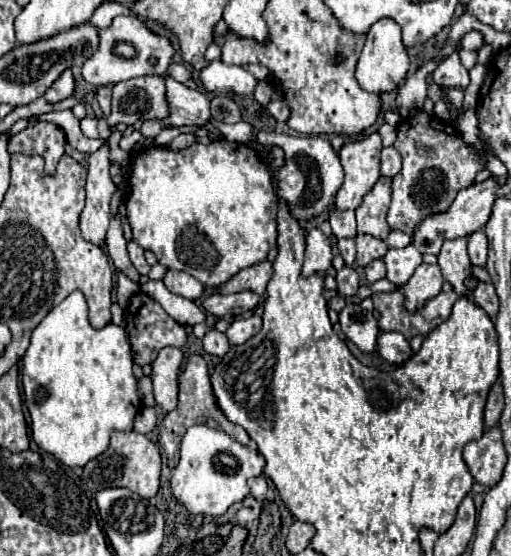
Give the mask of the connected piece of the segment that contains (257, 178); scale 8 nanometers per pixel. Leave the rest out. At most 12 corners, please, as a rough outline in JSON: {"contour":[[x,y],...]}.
{"contour":[[246,144],[130,154],[128,224],[220,288],[266,260],[276,194]]}

